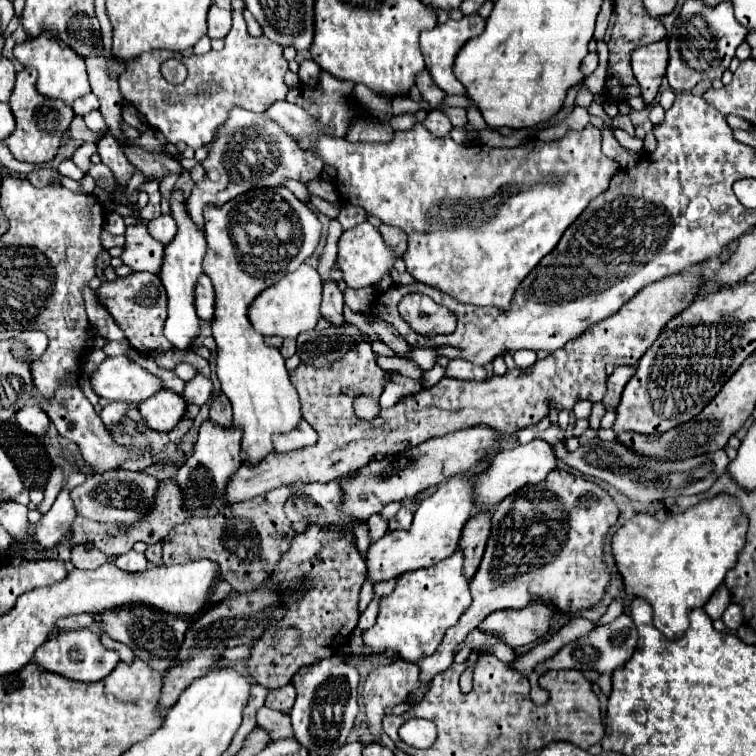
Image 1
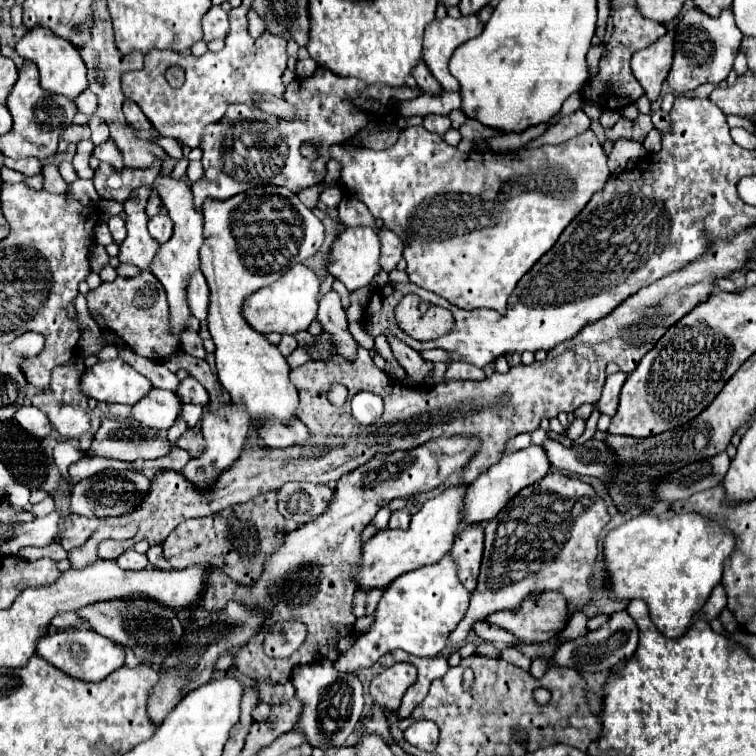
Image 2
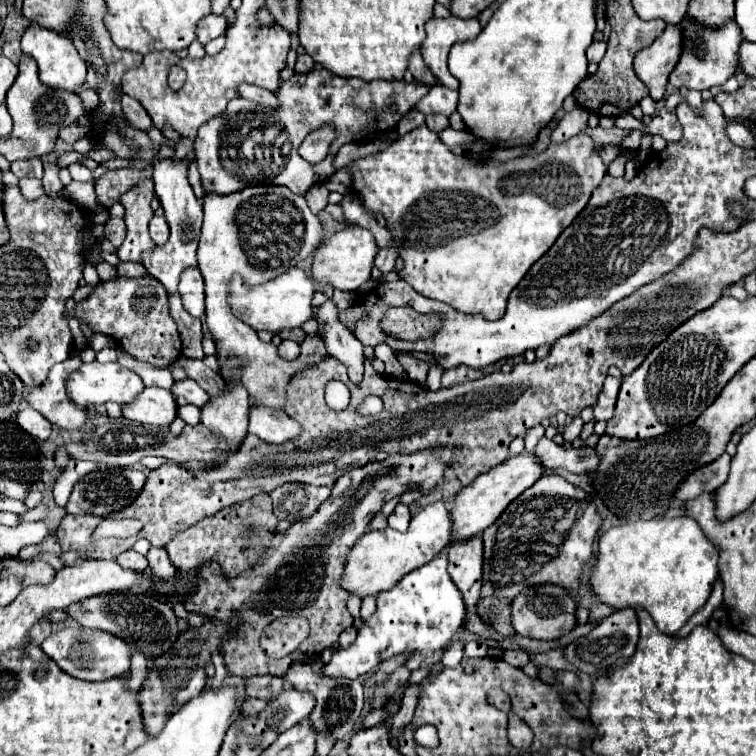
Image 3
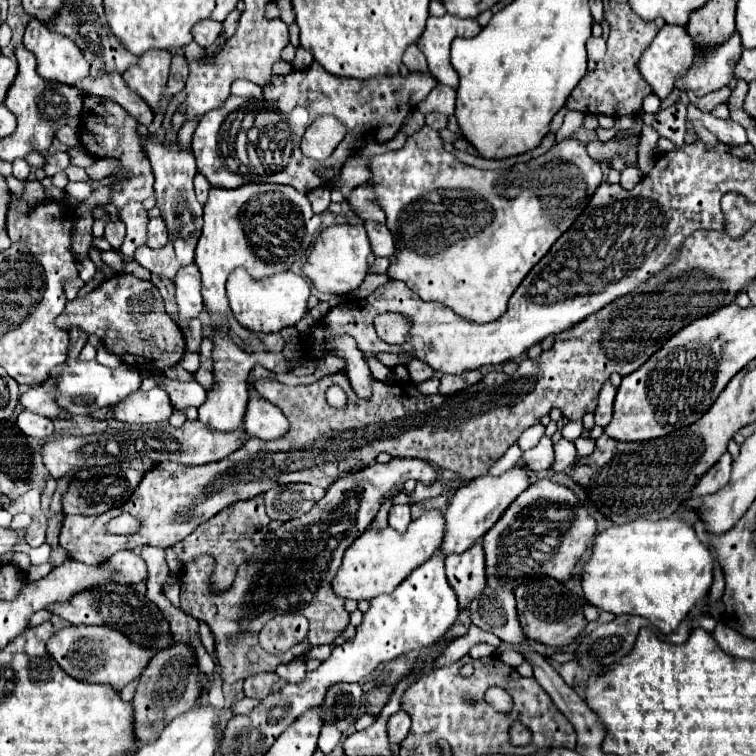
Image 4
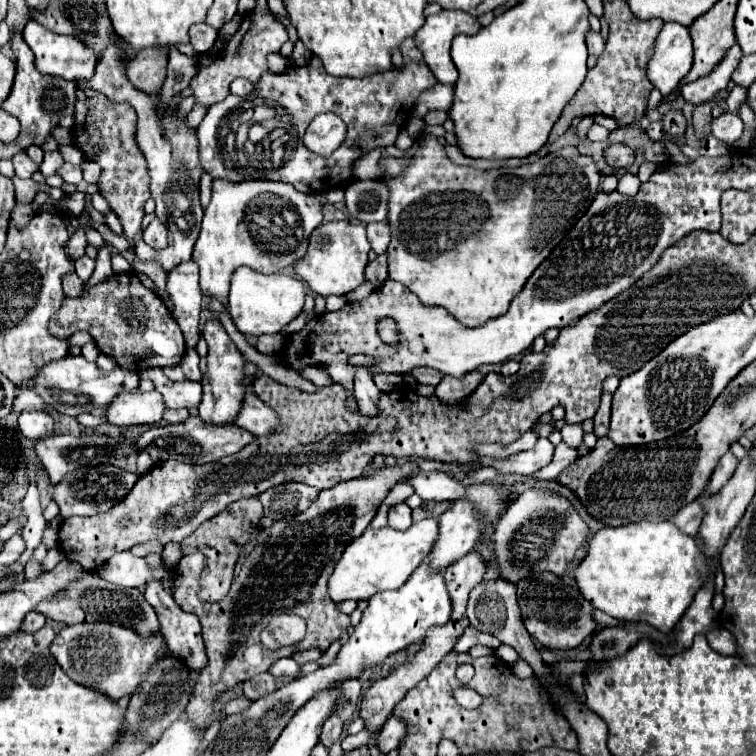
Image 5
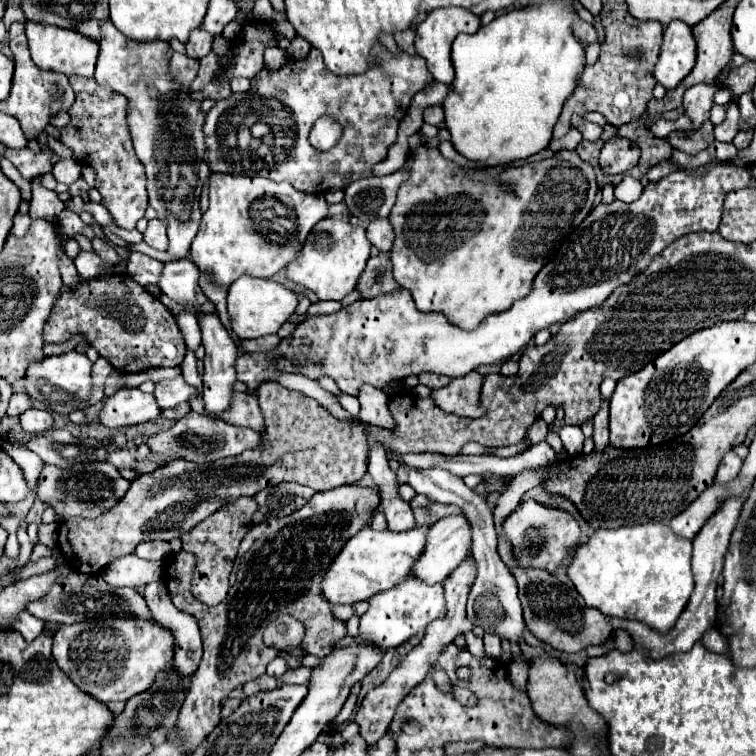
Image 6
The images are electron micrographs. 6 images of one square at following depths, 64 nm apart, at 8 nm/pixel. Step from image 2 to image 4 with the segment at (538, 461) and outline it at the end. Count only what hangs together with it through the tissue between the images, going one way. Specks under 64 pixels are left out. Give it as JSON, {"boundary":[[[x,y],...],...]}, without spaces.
{"boundary":[[[514,466],[498,478],[486,474],[486,476],[480,476],[476,480],[470,480],[468,484],[460,486],[456,490],[450,506],[444,512],[446,530],[444,530],[444,540],[440,544],[440,552],[444,556],[460,554],[460,552],[466,552],[478,538],[482,538],[484,532],[488,532],[488,528],[492,528],[492,524],[496,524],[496,520],[504,514],[508,504],[512,504],[518,498],[518,494],[526,490],[526,486],[530,484],[528,472],[530,470],[524,466]]]}

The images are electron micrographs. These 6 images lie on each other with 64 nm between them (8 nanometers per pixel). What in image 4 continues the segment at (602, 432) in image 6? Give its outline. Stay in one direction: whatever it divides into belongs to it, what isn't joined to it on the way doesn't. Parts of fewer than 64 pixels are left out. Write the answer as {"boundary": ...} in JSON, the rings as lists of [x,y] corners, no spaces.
{"boundary":[[[606,382],[602,392],[600,392],[600,400],[598,400],[598,408],[594,412],[594,418],[596,418],[596,424],[606,428],[612,420],[612,406],[614,406],[614,396],[616,396],[616,388]]]}

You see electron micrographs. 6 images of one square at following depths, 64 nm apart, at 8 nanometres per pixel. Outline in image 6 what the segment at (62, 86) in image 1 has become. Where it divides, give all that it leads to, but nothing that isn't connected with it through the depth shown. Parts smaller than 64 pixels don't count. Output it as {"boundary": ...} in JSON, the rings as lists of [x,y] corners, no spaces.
{"boundary":[[[26,22],[26,36],[32,60],[42,70],[54,70],[62,72],[66,76],[78,74],[78,76],[94,76],[94,64],[98,58],[98,44],[96,40],[88,40],[86,36],[80,36],[80,32],[68,32],[68,28],[52,28],[44,24],[30,24]]]}

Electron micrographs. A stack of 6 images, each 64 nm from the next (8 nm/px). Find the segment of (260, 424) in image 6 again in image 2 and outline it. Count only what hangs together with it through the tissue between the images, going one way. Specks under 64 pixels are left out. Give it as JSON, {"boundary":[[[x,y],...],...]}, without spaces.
{"boundary":[[[292,418],[288,424],[276,424],[276,420],[268,420],[264,428],[260,428],[260,438],[270,448],[286,448],[292,444],[302,444],[308,440],[308,428],[298,420]]]}

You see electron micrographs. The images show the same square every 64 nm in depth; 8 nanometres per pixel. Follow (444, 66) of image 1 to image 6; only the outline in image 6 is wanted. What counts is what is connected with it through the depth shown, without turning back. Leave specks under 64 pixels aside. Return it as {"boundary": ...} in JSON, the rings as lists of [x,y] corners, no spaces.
{"boundary":[[[464,8],[434,10],[426,16],[424,22],[420,22],[416,26],[416,52],[426,60],[428,70],[432,72],[436,82],[450,84],[454,80],[454,68],[452,68],[452,62],[450,62],[450,46],[452,46],[452,42],[458,34],[462,34],[462,32],[474,34],[478,28],[480,28],[480,18],[476,18],[472,12],[468,12]]]}

